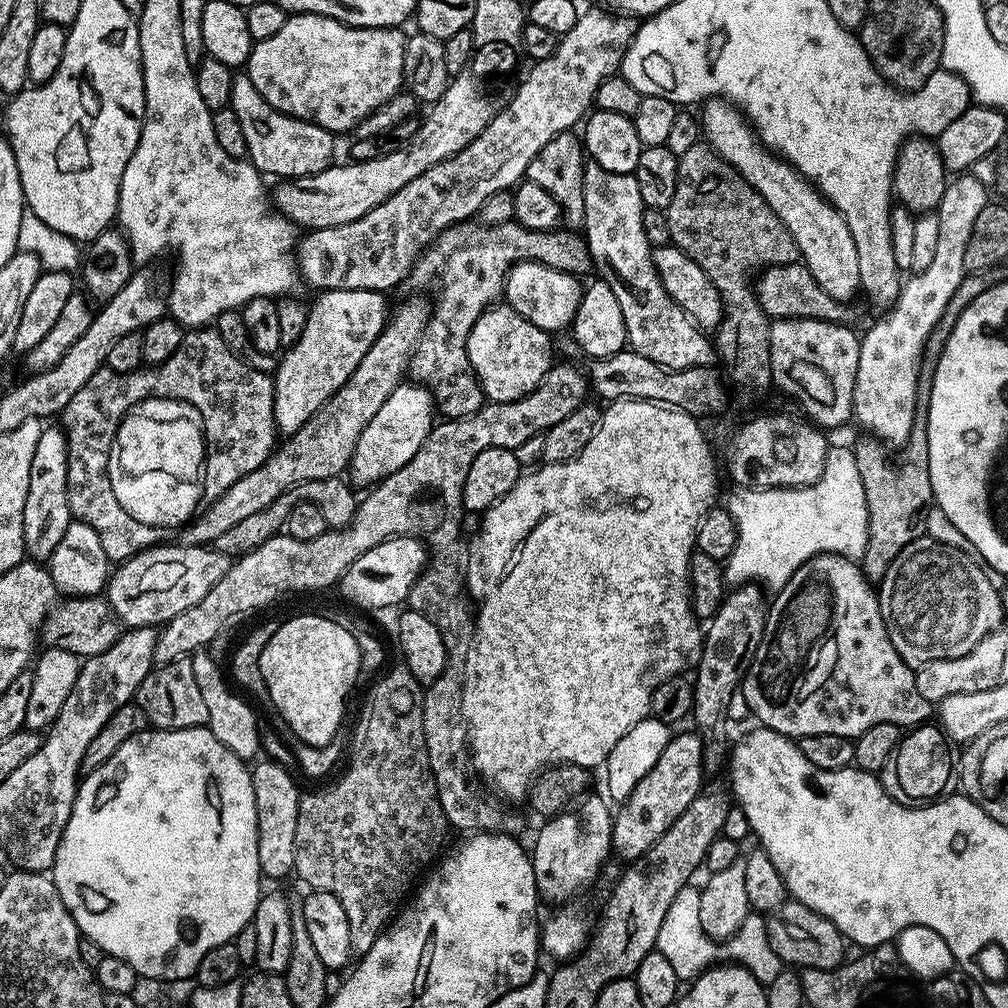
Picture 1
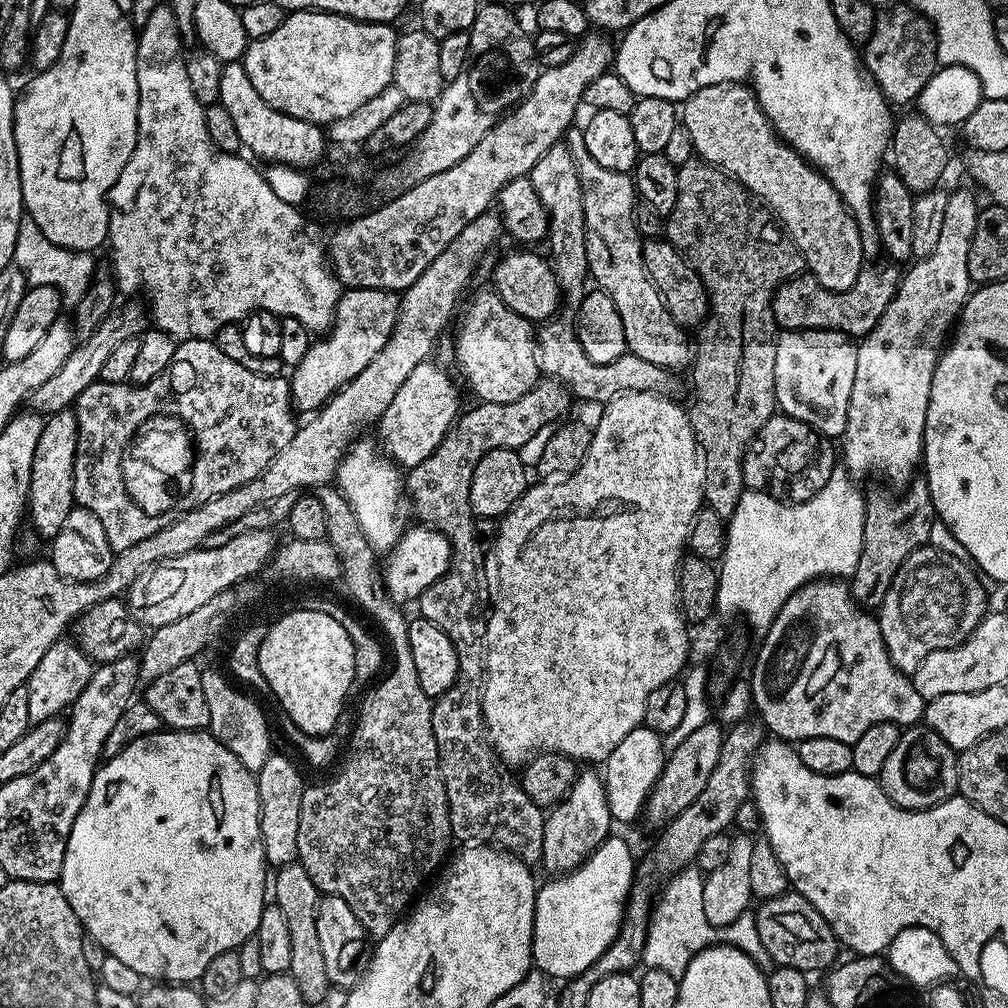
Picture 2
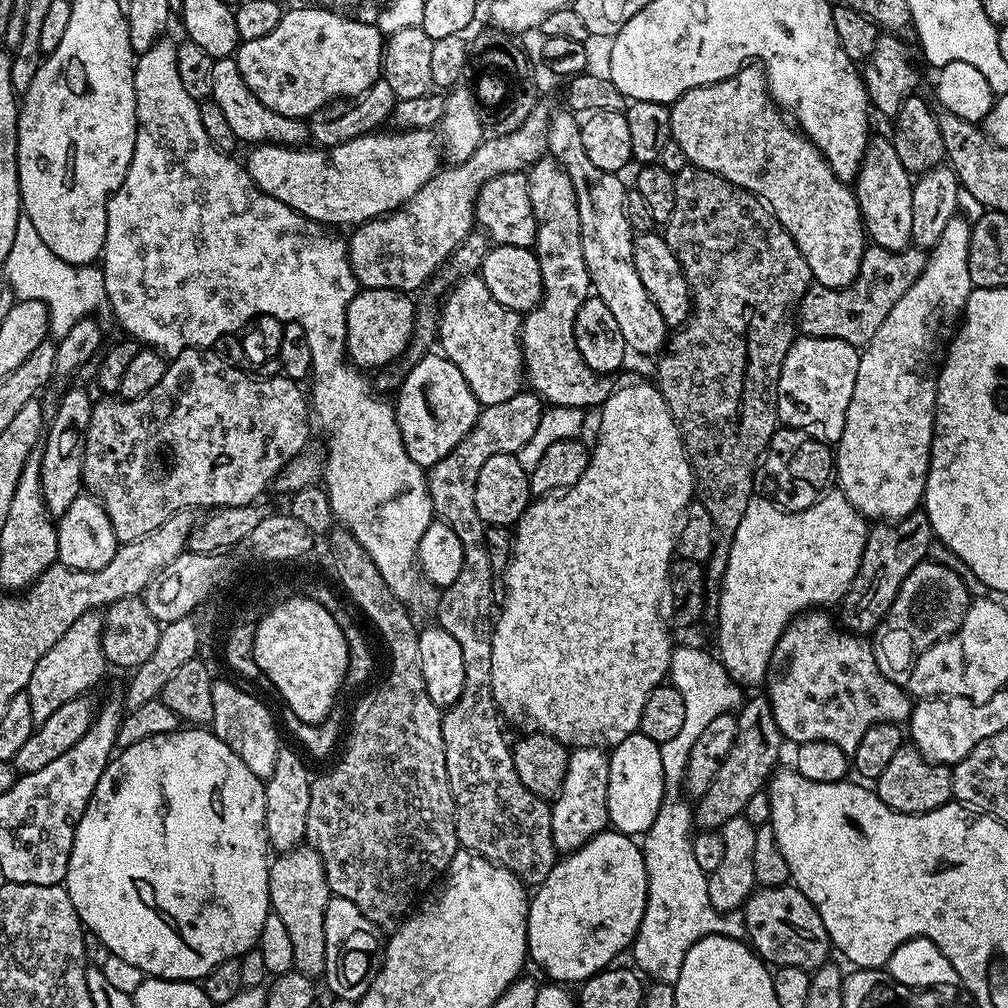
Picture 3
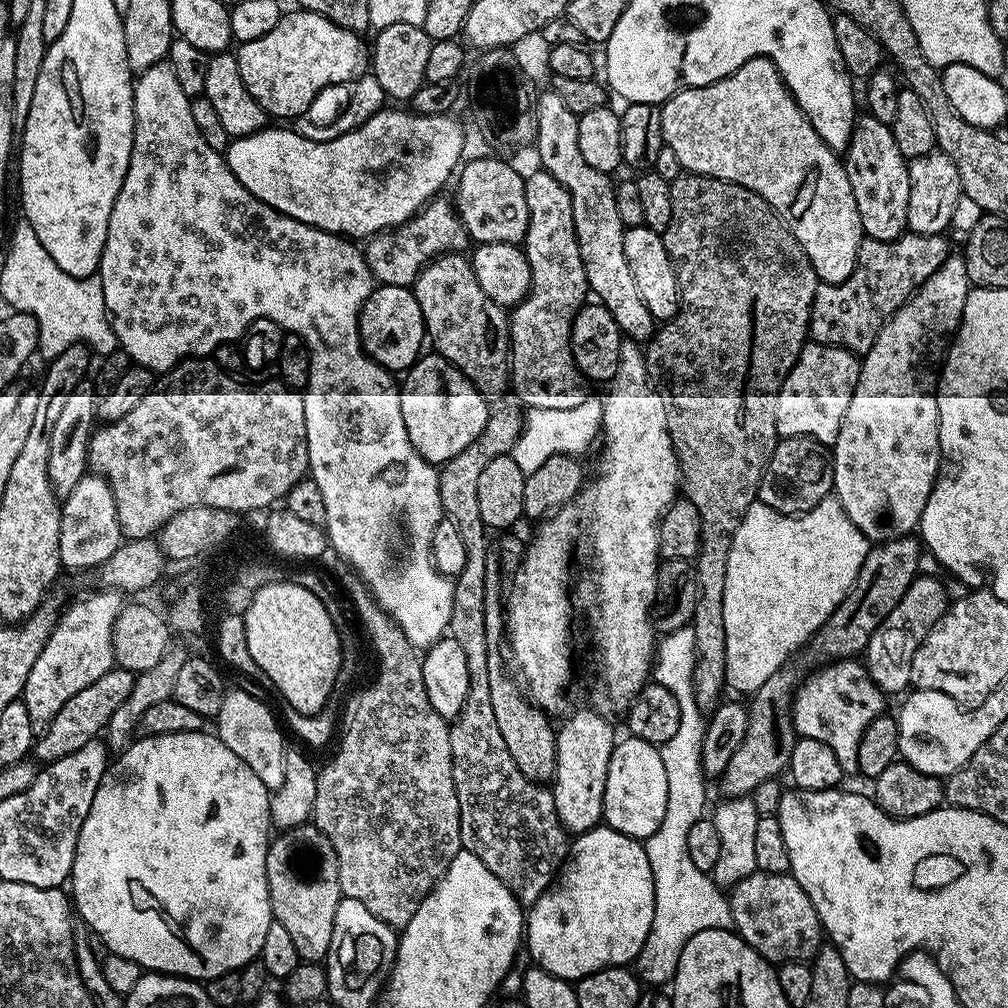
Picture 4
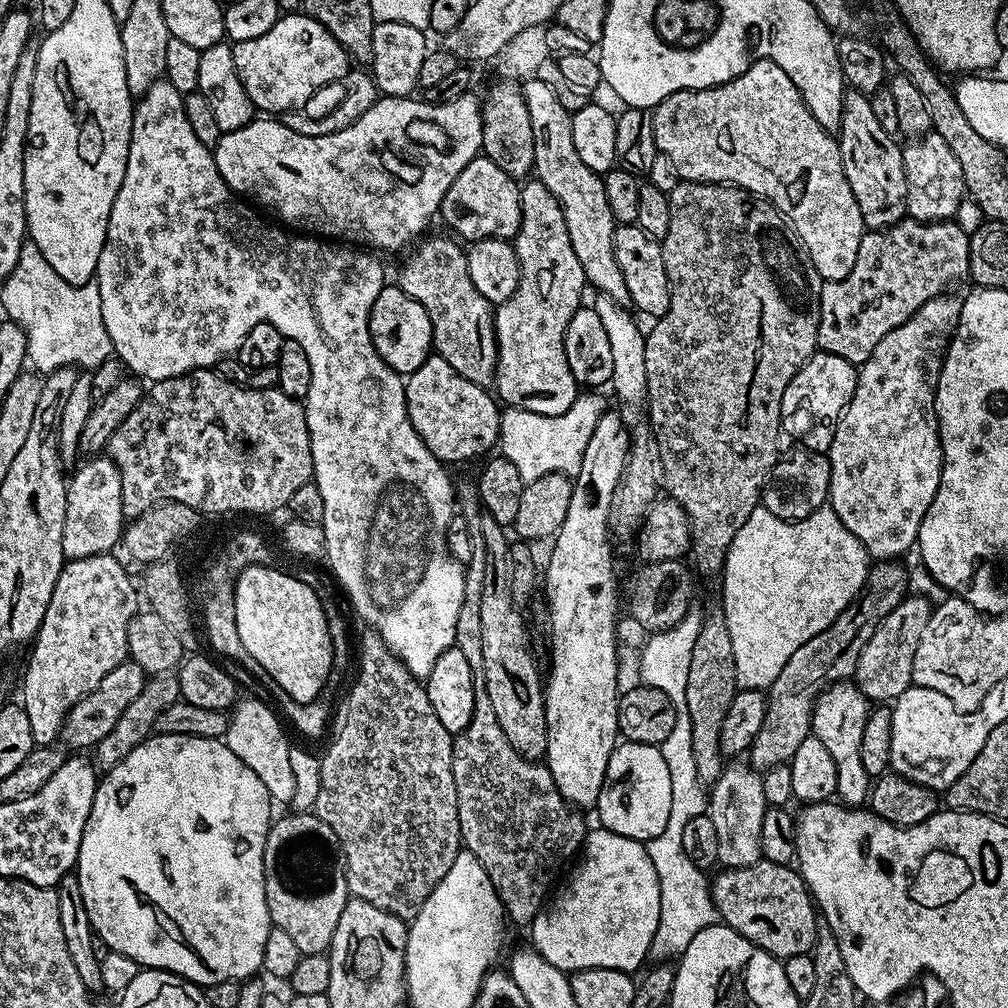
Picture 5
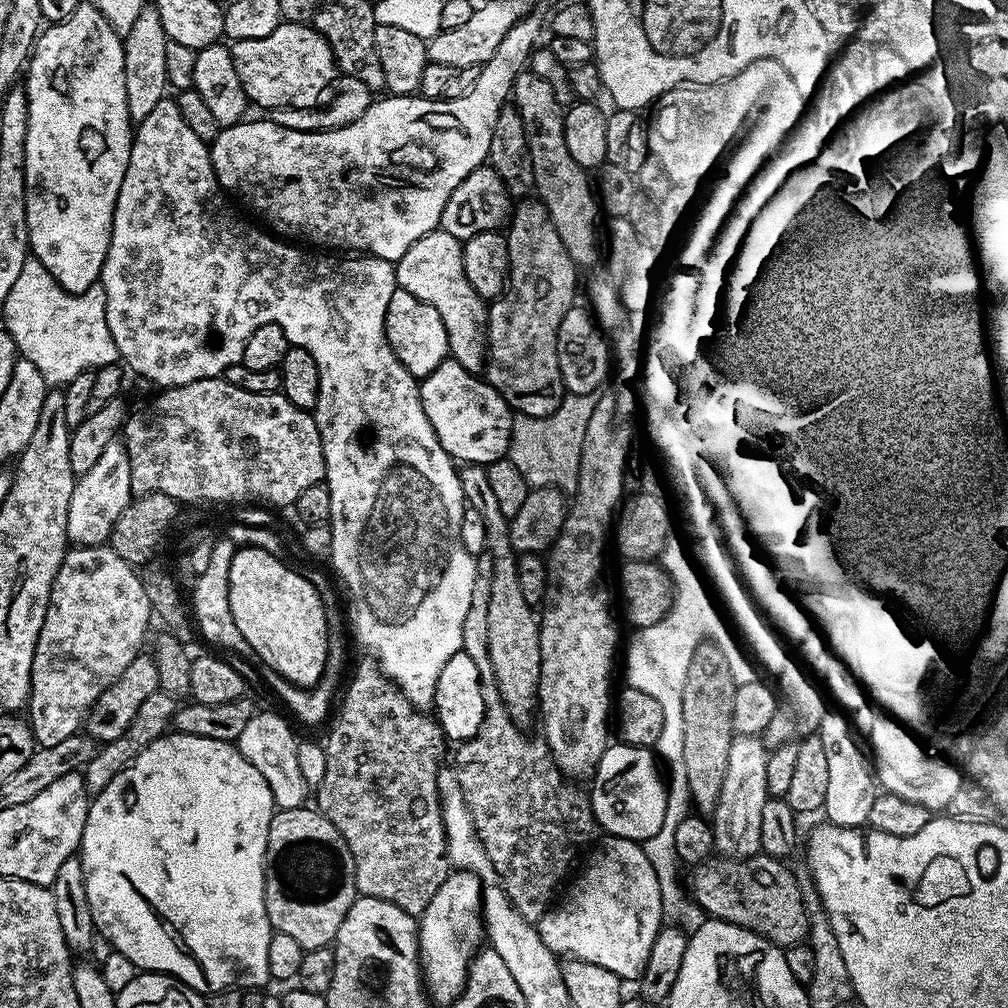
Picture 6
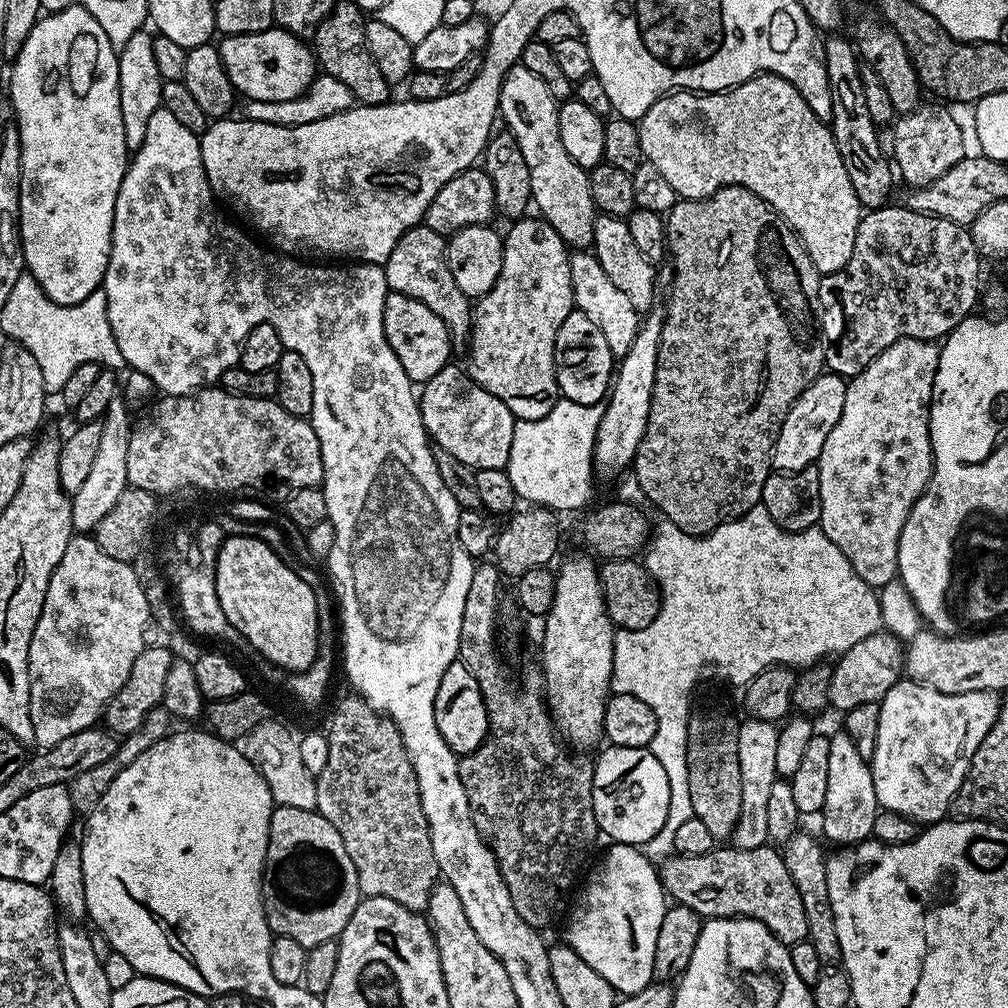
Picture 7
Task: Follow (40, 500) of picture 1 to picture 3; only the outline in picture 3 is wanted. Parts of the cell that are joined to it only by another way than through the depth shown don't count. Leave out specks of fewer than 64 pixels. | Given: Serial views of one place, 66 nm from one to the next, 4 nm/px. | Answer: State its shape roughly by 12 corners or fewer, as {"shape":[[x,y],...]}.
{"shape":[[59,397],[39,453],[42,498],[54,518],[84,488],[94,400]]}

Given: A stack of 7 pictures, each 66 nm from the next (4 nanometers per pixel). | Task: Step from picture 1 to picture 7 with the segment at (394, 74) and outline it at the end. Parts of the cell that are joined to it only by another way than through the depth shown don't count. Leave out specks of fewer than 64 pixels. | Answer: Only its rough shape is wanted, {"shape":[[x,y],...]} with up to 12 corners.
{"shape":[[285,28],[225,36],[222,66],[241,97],[297,100],[318,75]]}

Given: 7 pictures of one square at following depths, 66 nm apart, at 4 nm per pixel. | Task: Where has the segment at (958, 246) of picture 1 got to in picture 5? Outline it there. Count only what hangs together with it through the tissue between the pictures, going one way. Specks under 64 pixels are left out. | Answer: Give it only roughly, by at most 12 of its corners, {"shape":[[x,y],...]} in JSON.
{"shape":[[963,299],[859,365],[828,500],[873,561],[913,551],[944,465],[936,387]]}

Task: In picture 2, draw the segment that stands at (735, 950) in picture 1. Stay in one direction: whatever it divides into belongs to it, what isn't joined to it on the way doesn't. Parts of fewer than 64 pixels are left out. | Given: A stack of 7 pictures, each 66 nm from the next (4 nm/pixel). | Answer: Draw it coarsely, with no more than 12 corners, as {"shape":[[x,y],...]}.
{"shape":[[695,866],[655,897],[642,957],[679,978],[703,948],[769,958],[755,911],[716,928]]}

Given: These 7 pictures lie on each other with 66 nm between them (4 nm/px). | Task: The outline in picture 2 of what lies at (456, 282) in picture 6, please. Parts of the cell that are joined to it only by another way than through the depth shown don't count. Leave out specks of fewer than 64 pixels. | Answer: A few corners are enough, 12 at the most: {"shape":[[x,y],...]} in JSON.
{"shape":[[474,295],[454,352],[481,403],[516,402],[542,373],[533,323]]}

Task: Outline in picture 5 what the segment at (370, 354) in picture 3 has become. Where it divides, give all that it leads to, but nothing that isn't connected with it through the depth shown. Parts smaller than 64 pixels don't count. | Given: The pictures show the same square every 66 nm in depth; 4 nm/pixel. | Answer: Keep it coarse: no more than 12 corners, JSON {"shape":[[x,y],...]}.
{"shape":[[399,286],[370,310],[374,350],[401,374],[433,351],[426,310]]}

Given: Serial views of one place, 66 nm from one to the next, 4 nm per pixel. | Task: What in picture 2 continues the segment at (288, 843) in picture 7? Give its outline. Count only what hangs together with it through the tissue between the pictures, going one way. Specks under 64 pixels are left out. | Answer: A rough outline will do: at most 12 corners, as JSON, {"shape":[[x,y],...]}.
{"shape":[[298,862],[275,873],[290,929],[290,966],[305,1005],[329,988],[316,907],[322,893]]}

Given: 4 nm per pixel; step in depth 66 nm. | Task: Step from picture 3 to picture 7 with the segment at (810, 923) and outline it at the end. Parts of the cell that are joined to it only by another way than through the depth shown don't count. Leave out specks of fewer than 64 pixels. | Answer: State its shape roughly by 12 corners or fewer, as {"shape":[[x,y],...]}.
{"shape":[[775,847],[663,861],[662,887],[701,918],[754,918],[808,939]]}

